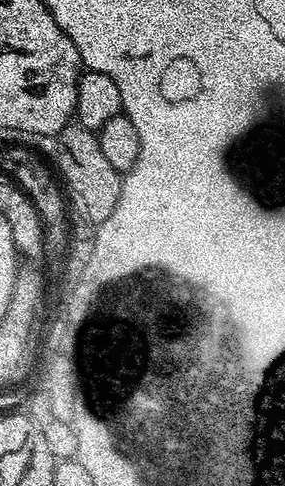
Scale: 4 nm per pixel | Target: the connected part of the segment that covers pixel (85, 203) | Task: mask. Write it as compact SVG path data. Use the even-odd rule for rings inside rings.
M70 123L55 138L54 144L56 165L60 168L59 180L66 190L71 208L73 205L78 216L85 217L93 223L107 219L116 210L120 198L122 174L114 167L110 167L106 155L102 155L99 136L91 129L83 129L79 123Z

